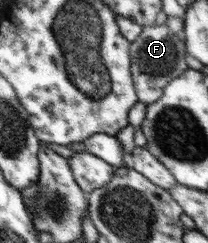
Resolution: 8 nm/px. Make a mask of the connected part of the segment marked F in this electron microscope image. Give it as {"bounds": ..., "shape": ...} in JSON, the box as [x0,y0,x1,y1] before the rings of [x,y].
{"bounds":[130,24,188,104],"shape":[[[166,24],[144,25],[141,34],[130,43],[130,70],[138,101],[145,104],[155,103],[163,95],[164,87],[188,69],[186,46],[181,33],[169,32]]]}

